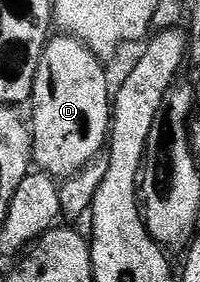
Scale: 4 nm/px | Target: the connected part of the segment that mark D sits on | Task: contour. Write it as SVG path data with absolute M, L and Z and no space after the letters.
M57 33L45 44L33 82L33 163L46 175L74 175L106 148L111 126L111 87L102 60L79 39Z

